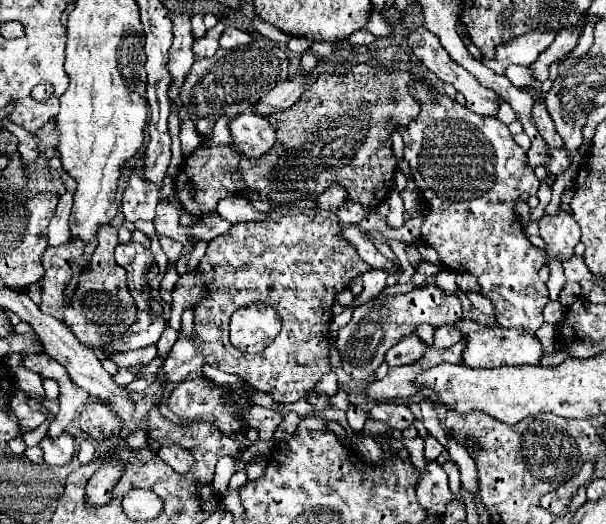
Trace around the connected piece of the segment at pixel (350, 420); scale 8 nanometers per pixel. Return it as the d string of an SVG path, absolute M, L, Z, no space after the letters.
M349 406L349 410L347 410L347 424L349 424L351 430L361 432L367 418L369 416L367 416L367 412L361 406Z

